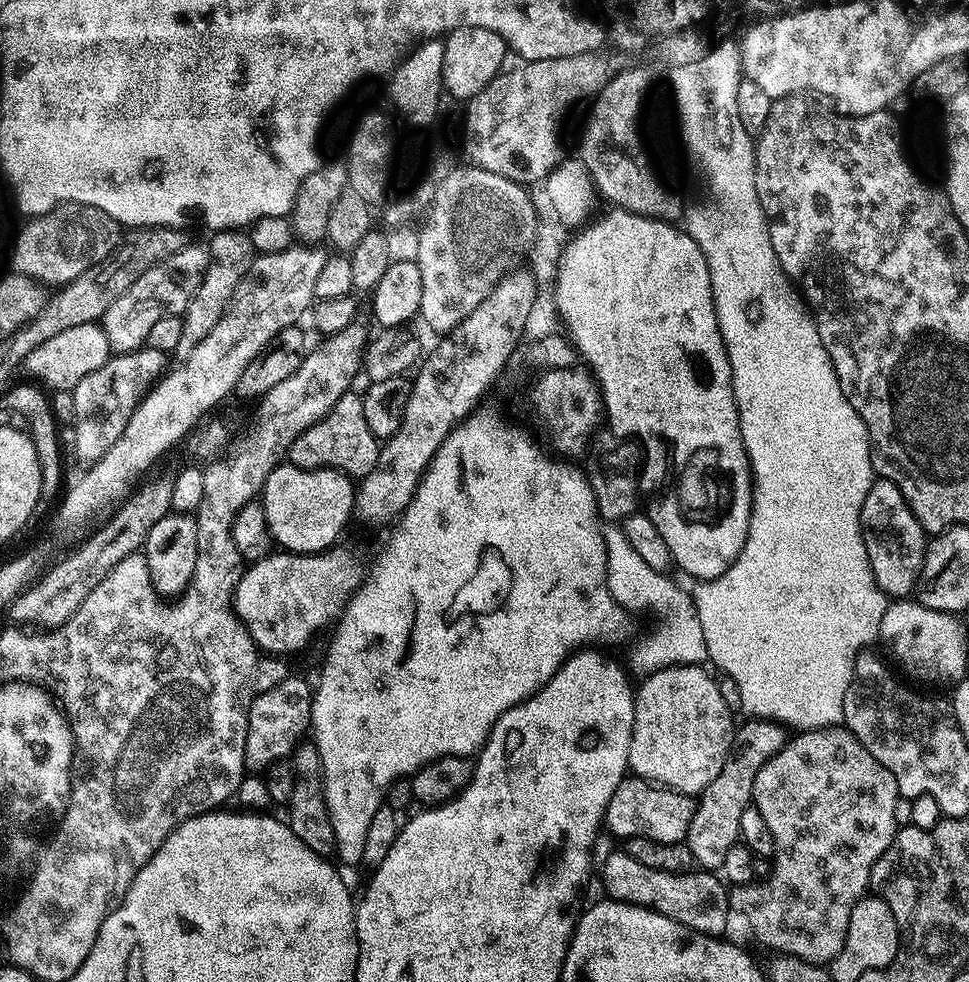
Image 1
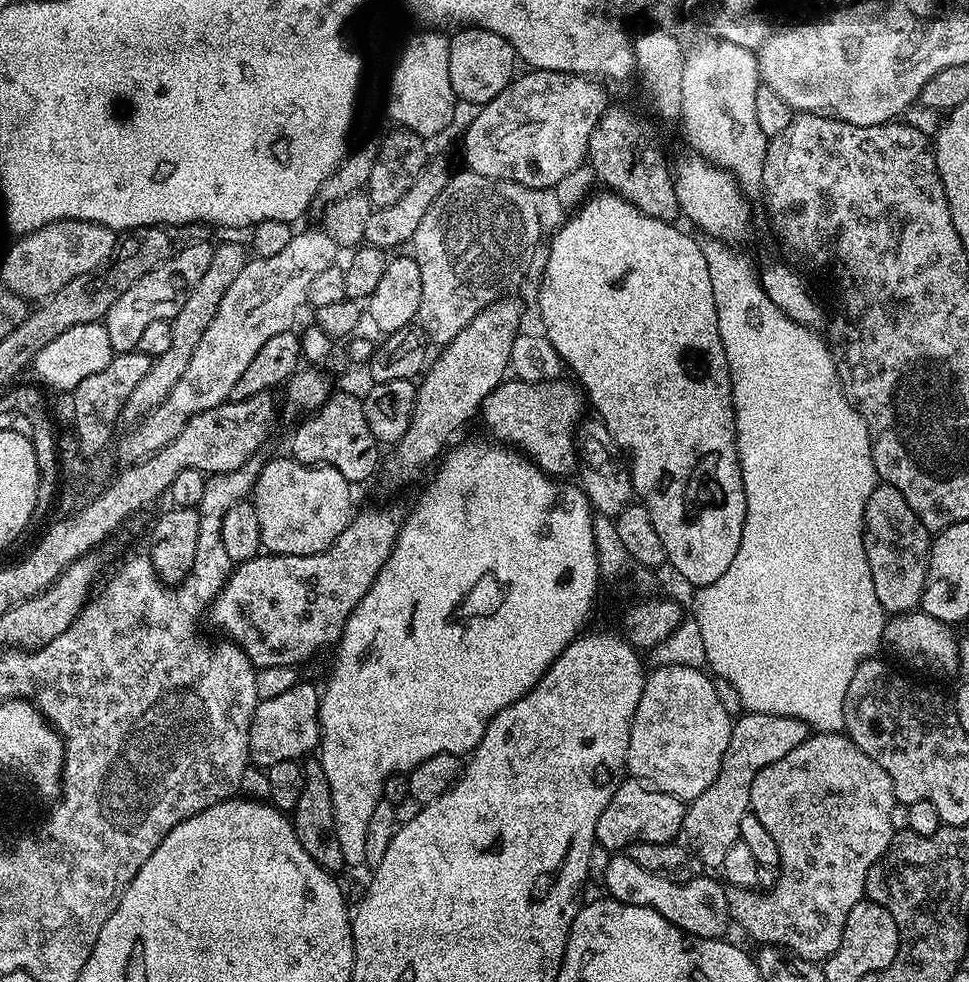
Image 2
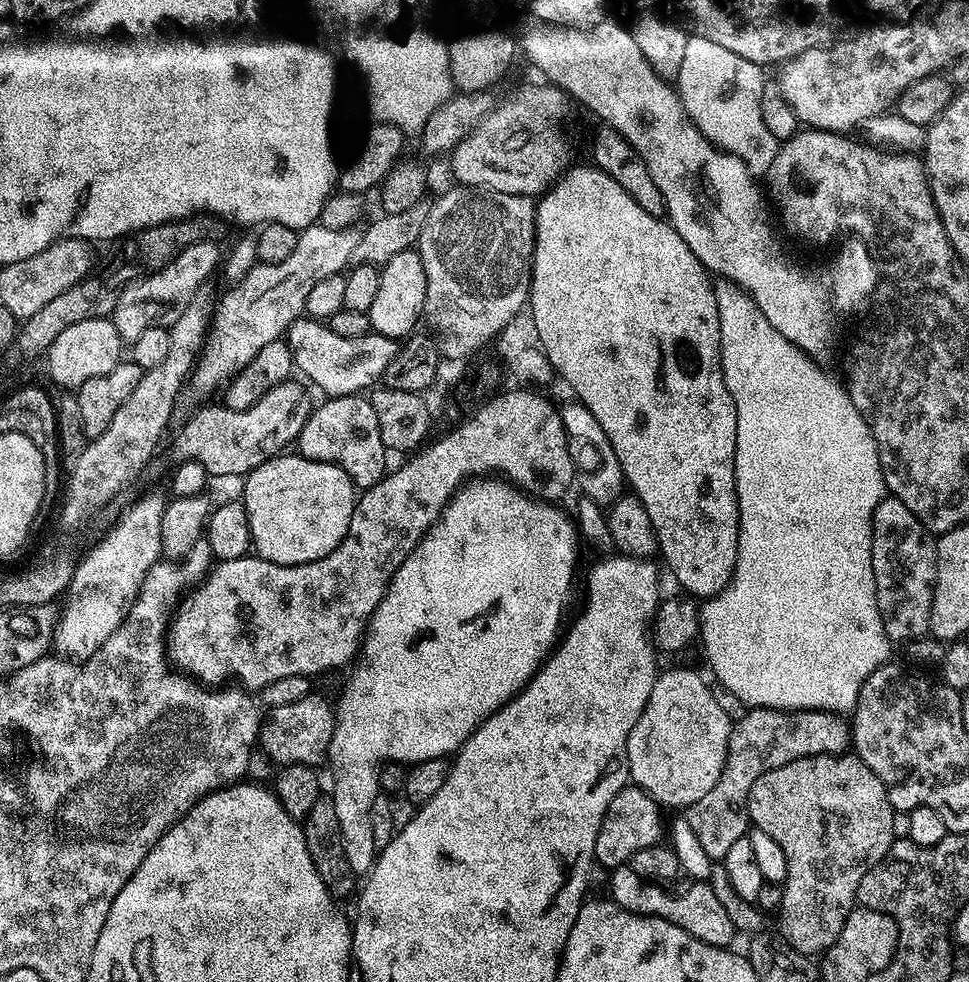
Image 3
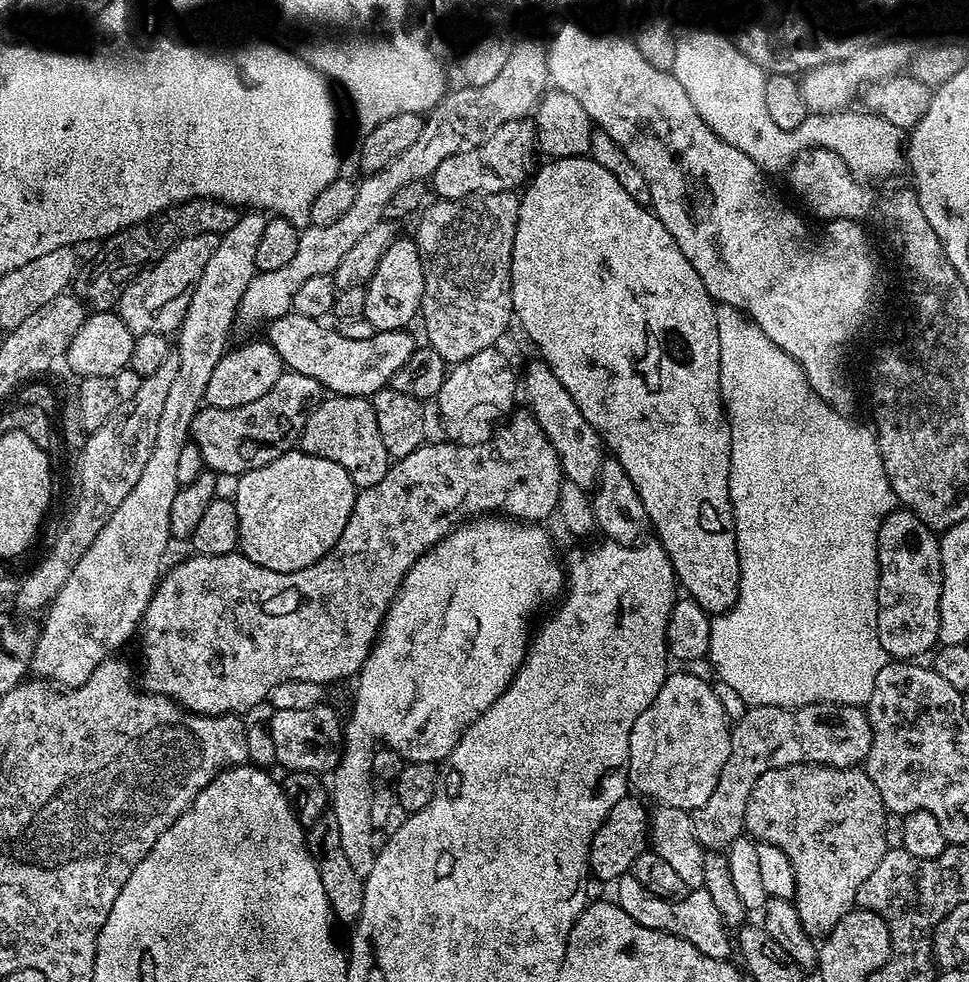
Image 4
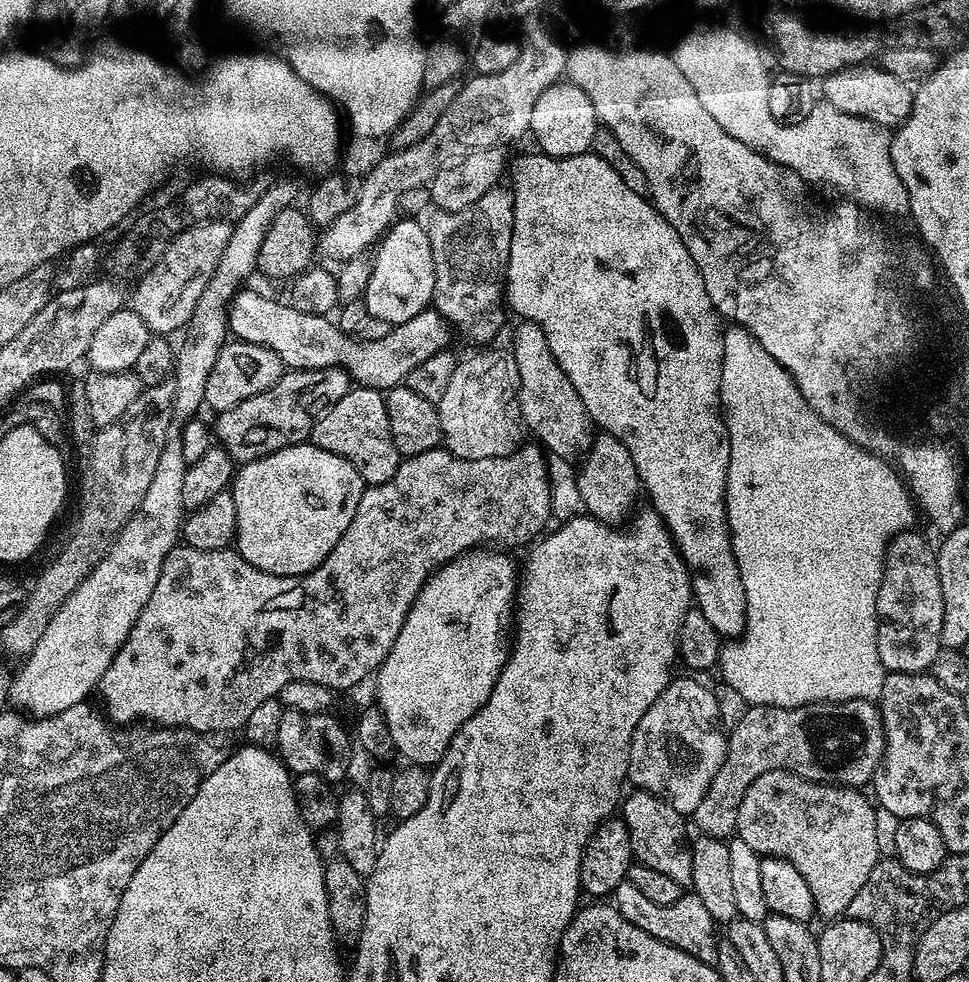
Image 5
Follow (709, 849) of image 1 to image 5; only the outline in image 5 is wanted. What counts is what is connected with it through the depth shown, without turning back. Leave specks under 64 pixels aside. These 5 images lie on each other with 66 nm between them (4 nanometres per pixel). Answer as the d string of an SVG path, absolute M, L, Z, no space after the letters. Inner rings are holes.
M838 700L822 704L806 704L803 708L779 708L758 704L749 707L748 713L727 733L728 749L726 758L714 774L714 782L710 782L710 790L706 790L706 798L698 802L698 806L690 814L690 820L696 823L696 832L713 836L714 839L727 841L737 831L736 819L739 806L746 790L758 778L767 772L784 770L786 772L803 773L804 768L812 767L811 779L821 784L842 784L845 788L860 788L867 785L884 750L886 739L886 720L880 709L870 700Z

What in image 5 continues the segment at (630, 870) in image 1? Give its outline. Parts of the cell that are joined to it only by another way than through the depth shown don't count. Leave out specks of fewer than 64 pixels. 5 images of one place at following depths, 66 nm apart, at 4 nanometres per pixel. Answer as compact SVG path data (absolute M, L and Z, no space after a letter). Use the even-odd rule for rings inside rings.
M626 878L615 890L614 906L622 914L622 918L626 918L626 922L634 922L638 930L646 930L646 934L654 934L654 938L672 944L683 952L689 952L702 962L715 965L718 958L718 924L712 920L702 899L695 894L681 894L678 902L669 904L650 902L650 898L646 898L646 894L642 894L642 890L638 890L638 886L634 886Z

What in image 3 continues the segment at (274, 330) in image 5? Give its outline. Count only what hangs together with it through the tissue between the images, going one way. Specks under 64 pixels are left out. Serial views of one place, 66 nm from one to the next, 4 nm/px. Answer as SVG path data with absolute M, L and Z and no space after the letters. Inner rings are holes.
M311 318L294 321L287 330L286 339L288 349L292 352L295 371L301 372L301 377L309 376L328 398L354 396L363 393L363 388L371 389L377 383L375 380L387 373L390 362L398 351L397 341L393 337L369 331L366 336L342 338L334 334L327 323Z

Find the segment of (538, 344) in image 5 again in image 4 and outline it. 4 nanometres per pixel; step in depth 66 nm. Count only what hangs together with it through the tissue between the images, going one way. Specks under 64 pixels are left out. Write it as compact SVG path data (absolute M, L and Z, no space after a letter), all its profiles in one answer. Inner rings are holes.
M536 358L528 368L528 373L523 373L522 388L528 391L528 404L531 415L535 416L538 426L546 433L556 452L560 455L560 467L569 481L585 490L597 487L598 481L604 471L605 453L602 451L600 435L582 418L582 410L574 406L574 398L566 394L566 386L558 382L558 378L550 370L550 366L543 360Z

